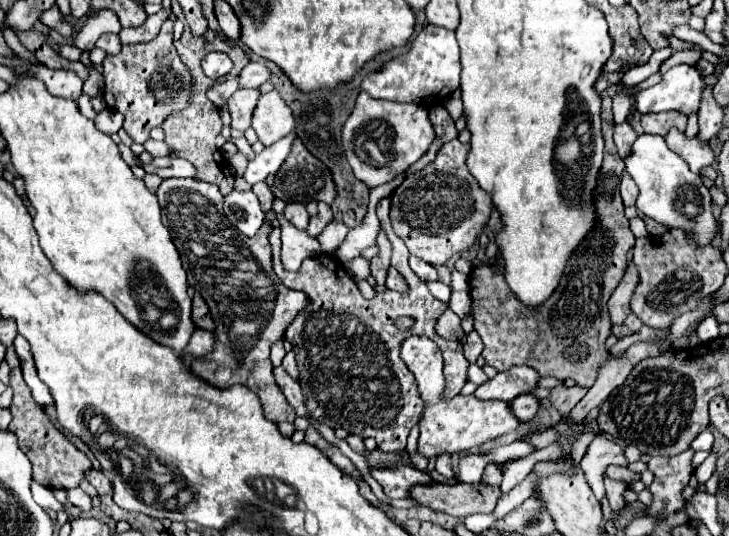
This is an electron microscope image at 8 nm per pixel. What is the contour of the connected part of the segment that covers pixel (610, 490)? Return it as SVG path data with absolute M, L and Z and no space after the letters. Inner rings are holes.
M604 476L604 484L606 484L606 498L610 502L612 512L620 514L626 508L626 500L624 500L626 484L620 482L620 480L610 480L608 476Z

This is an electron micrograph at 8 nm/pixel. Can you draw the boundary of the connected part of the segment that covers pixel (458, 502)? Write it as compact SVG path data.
M484 480L478 484L432 484L412 488L410 496L420 502L420 506L466 518L478 512L492 512L500 498L500 488L486 484Z

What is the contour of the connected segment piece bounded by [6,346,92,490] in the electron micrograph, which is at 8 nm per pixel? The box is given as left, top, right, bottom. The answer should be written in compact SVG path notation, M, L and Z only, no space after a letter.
M12 346L6 352L6 360L10 364L10 386L14 390L14 400L10 404L12 422L10 422L8 430L18 436L18 446L22 448L22 452L32 462L32 480L38 482L38 484L42 484L42 486L48 486L52 490L58 490L58 488L60 490L76 488L84 480L86 472L92 468L92 462L62 432L58 432L54 428L54 424L46 416L44 408L40 404L36 404L36 400L30 394L30 388L26 386L26 382L22 378L18 356L16 356L16 352L14 352Z

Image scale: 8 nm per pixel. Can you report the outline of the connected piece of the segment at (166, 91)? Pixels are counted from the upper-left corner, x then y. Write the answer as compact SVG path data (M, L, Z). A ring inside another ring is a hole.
M172 20L162 24L162 30L154 40L146 44L130 44L124 46L120 54L106 56L102 68L104 100L124 116L124 130L136 144L144 144L150 138L150 130L162 126L166 116L186 108L194 94L190 70L182 64L172 44Z

